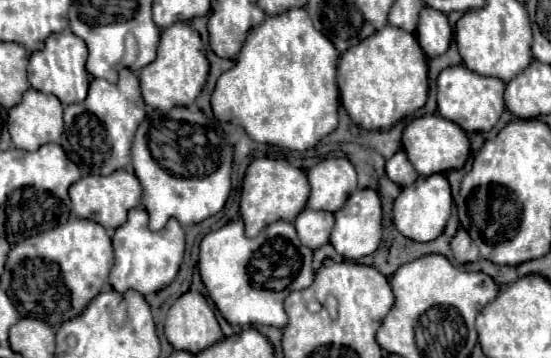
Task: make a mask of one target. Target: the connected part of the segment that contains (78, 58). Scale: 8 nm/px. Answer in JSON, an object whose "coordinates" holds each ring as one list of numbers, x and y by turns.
{"coordinates":[[71,31,53,33,45,41,45,49,31,53,29,83,37,91,59,97,63,105,79,103,83,101,83,97,87,97,87,89,89,89,89,73,85,69,85,61,87,61,87,45,81,37,75,37,75,33]]}

